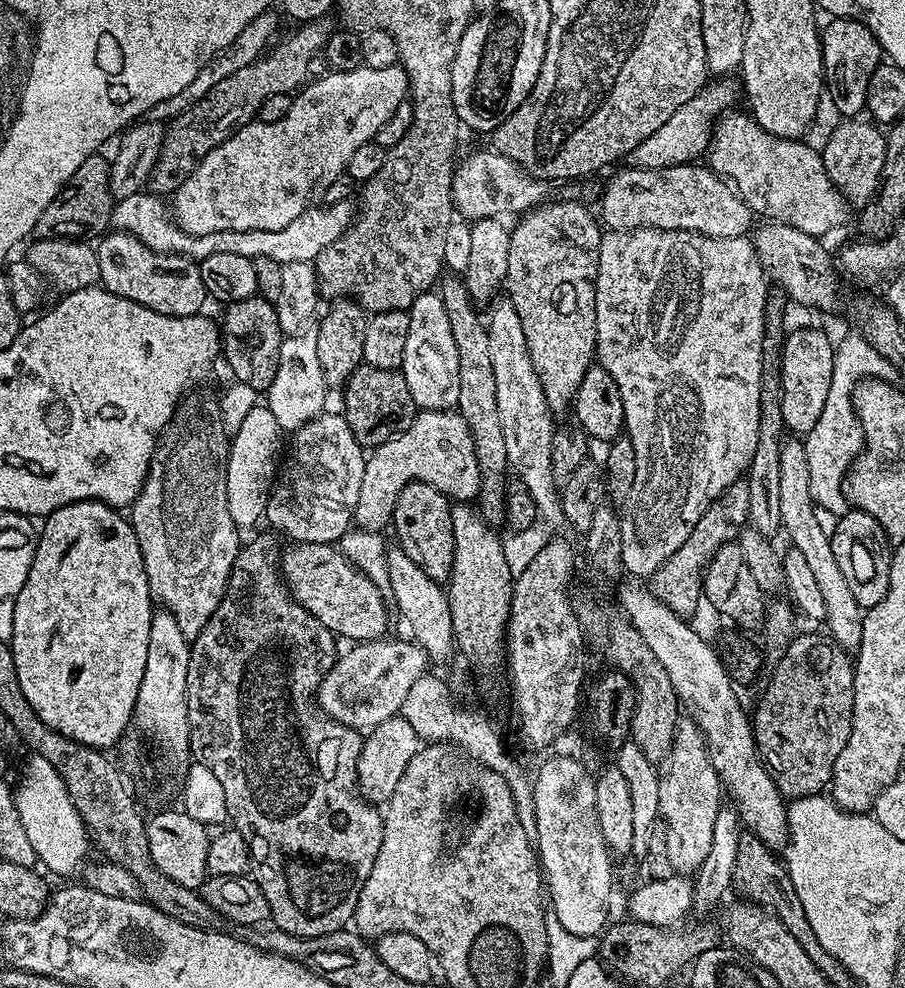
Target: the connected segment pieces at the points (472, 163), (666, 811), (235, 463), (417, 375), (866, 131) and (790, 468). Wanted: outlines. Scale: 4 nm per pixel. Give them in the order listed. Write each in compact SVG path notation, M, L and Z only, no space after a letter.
M487 150L476 152L464 161L459 161L452 178L452 202L457 213L460 212L468 222L485 220L490 216L507 217L507 212L523 214L542 204L547 196L549 185L522 170L510 158L500 152Z
M682 718L676 723L674 742L670 746L670 754L662 761L659 775L659 819L663 831L668 831L663 842L668 848L670 862L674 862L677 873L696 874L706 854L710 854L714 839L714 818L718 818L718 810L722 807L722 785L720 775L714 770L714 762L708 753L702 730L695 720Z
M257 406L251 410L250 414L247 414L246 418L243 419L242 426L239 427L238 431L230 436L230 443L228 445L228 469L226 470L226 494L228 495L228 501L230 502L230 518L234 518L237 528L241 530L252 528L256 523L261 523L261 521L264 520L264 511L266 510L268 495L272 492L273 483L278 475L278 465L282 460L282 448L280 452L280 436L282 436L282 429L274 414L272 414L271 410L266 406Z
M429 290L407 309L410 318L410 335L406 338L406 354L402 357L399 371L410 386L410 398L414 398L417 409L430 412L447 412L456 408L458 402L458 346L454 346L454 334L450 331L450 317L446 315L446 306L442 306L439 291Z
M844 118L839 122L841 124L829 134L828 141L822 147L826 174L849 205L863 206L880 189L882 165L886 163L885 133L864 118Z
M788 438L783 441L779 481L782 532L784 536L788 535L787 543L806 557L806 563L818 582L818 590L822 590L822 602L826 602L824 620L826 625L828 624L827 635L838 647L855 650L862 642L862 609L854 598L854 593L850 591L838 562L834 559L829 532L822 530L818 523L817 507L810 498L810 469L803 439Z

